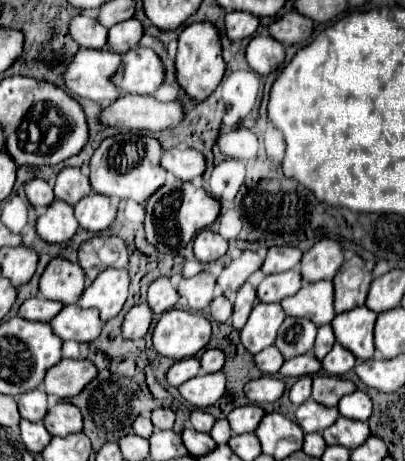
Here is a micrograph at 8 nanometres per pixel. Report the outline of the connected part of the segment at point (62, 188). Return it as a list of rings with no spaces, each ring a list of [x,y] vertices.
[[[64,168],[56,176],[54,196],[58,200],[74,206],[88,192],[90,192],[90,182],[88,182],[88,176],[80,172],[80,168]]]

